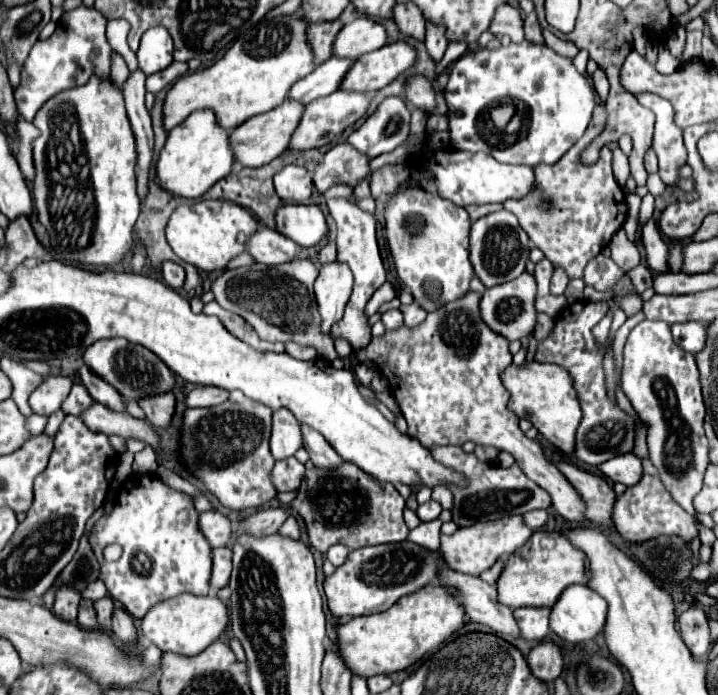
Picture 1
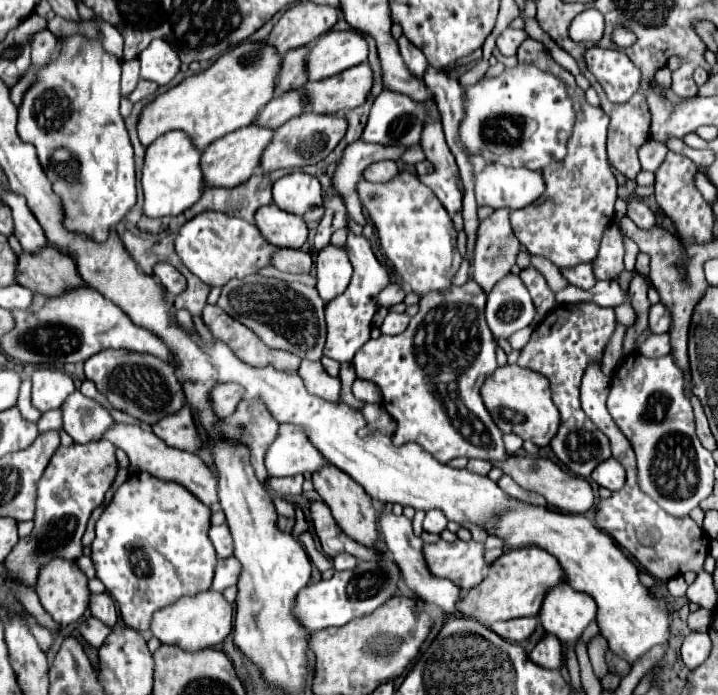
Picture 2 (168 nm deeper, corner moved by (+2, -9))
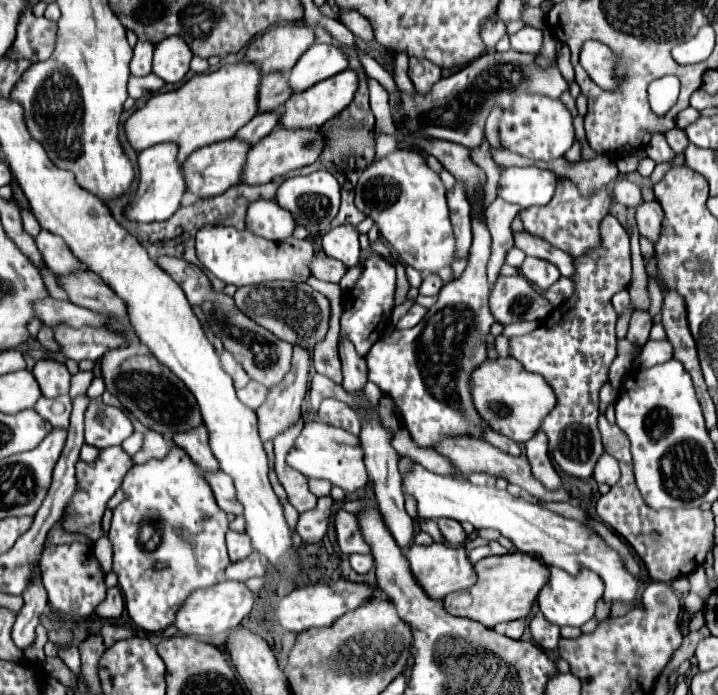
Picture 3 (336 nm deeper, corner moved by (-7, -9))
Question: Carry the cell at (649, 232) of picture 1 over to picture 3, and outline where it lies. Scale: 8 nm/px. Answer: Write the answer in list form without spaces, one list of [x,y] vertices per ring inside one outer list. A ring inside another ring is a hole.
[[[618,179],[614,183],[614,191],[612,193],[614,193],[614,199],[620,201],[622,205],[626,205],[626,207],[634,207],[636,209],[636,207],[640,207],[644,203],[638,185],[634,185],[628,179]]]

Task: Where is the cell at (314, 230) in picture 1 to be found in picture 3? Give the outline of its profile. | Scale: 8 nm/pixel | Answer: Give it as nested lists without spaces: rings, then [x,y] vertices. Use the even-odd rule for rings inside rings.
[[[254,201],[248,209],[248,231],[270,241],[284,241],[296,229],[294,217],[276,201]]]

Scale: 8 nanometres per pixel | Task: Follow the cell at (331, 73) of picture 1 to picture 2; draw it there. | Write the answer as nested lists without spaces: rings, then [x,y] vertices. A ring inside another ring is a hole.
[[[287,91],[273,101],[269,101],[263,111],[259,111],[259,117],[255,119],[255,125],[267,125],[271,129],[277,129],[291,117],[297,117],[305,111],[305,95],[303,91]]]

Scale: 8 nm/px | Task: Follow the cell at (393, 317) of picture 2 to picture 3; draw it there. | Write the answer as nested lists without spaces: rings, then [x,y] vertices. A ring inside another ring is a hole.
[[[414,303],[414,305],[408,309],[408,313],[406,313],[404,317],[400,317],[400,321],[396,323],[396,329],[410,329],[410,327],[414,327],[416,323],[420,323],[420,319],[424,317],[424,313],[426,313],[426,309]]]

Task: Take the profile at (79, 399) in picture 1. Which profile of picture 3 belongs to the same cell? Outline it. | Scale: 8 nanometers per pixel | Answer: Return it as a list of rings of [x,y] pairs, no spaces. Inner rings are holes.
[[[102,399],[90,401],[84,415],[84,423],[86,423],[86,443],[98,449],[120,445],[134,431],[128,415],[118,407],[102,403]]]

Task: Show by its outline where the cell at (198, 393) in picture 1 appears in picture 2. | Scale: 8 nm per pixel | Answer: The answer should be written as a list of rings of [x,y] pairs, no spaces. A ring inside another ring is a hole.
[[[231,383],[215,385],[215,389],[211,393],[213,409],[219,417],[229,417],[231,413],[235,413],[241,399],[243,399],[243,389],[239,389],[239,385],[231,385]]]

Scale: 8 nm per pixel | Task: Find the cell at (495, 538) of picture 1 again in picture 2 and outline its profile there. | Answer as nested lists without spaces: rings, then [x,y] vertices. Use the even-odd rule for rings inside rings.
[[[437,541],[433,545],[423,545],[423,557],[427,557],[427,569],[435,577],[447,577],[455,581],[463,591],[479,585],[485,573],[483,545],[471,541]]]

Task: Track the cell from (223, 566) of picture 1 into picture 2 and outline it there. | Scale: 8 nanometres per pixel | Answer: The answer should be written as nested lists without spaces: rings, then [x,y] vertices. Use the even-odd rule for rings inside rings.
[[[235,557],[219,559],[215,567],[215,579],[213,579],[211,589],[223,591],[229,585],[235,585],[237,581],[239,581],[239,561],[235,561]]]

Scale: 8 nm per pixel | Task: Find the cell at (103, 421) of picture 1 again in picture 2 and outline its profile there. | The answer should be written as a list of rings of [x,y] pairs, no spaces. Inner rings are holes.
[[[117,423],[115,427],[111,427],[103,439],[111,441],[115,447],[123,449],[129,457],[131,469],[141,469],[141,471],[149,471],[151,475],[165,479],[165,481],[177,481],[183,487],[187,487],[197,499],[201,499],[207,507],[211,507],[213,503],[217,503],[217,477],[215,473],[203,463],[203,459],[199,455],[175,449],[165,445],[163,439],[159,439],[155,433],[151,433],[151,429],[141,427],[141,425],[123,425]]]

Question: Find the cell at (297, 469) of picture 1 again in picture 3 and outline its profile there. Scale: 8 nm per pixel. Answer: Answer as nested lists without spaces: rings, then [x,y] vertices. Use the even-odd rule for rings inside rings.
[[[308,479],[308,487],[316,497],[322,497],[322,495],[330,493],[330,483],[324,481],[324,479]]]

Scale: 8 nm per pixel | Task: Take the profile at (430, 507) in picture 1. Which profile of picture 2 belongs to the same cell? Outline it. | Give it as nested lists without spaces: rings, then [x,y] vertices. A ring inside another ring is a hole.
[[[429,511],[425,515],[425,521],[423,521],[423,527],[427,533],[441,533],[447,529],[447,517],[439,511]]]

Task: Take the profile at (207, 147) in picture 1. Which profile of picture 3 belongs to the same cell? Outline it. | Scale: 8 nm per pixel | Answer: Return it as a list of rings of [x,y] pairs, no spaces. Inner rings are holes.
[[[160,143],[140,151],[138,155],[140,167],[140,181],[138,191],[132,203],[126,207],[124,215],[138,223],[152,223],[152,221],[166,221],[170,219],[182,203],[182,195],[186,193],[186,179],[184,179],[184,165],[178,161],[178,145],[176,143]]]

